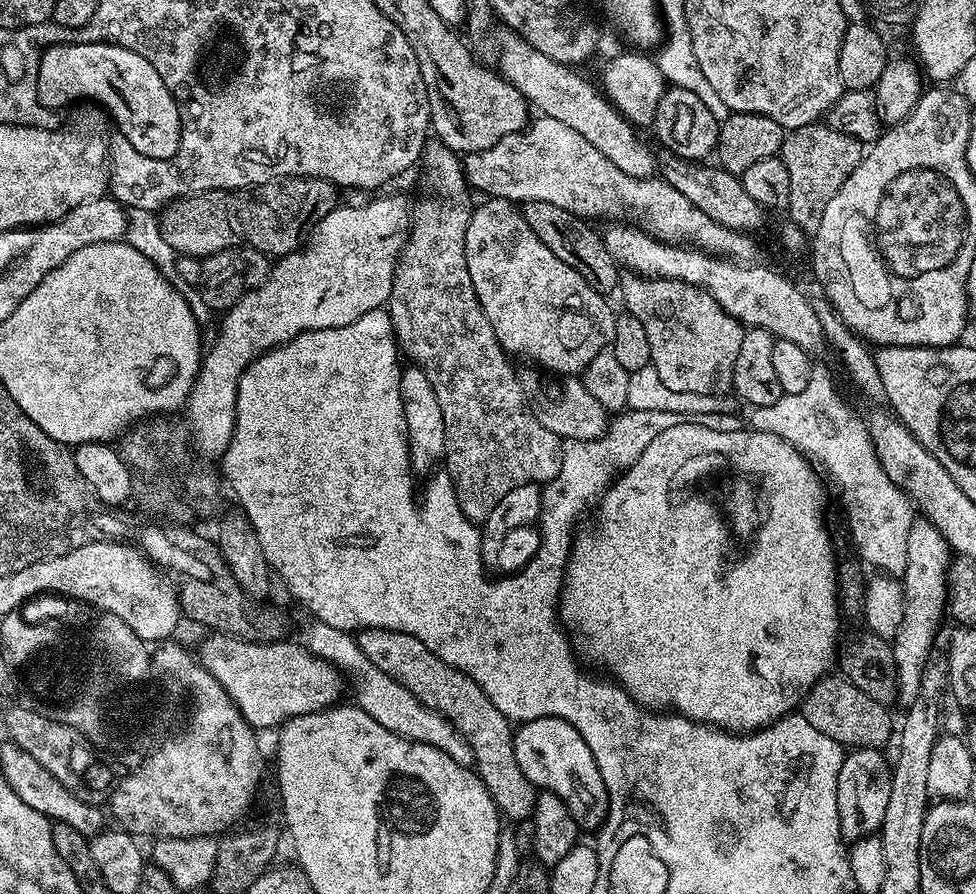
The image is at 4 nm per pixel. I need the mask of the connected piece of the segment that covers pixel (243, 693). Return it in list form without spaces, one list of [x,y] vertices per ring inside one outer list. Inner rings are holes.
[[[223,634],[205,636],[198,662],[226,690],[254,730],[279,729],[289,716],[322,712],[339,701],[342,673],[299,642],[291,644],[288,638],[261,642]]]

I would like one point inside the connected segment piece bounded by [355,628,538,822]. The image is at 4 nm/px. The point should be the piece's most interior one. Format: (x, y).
(448, 691)

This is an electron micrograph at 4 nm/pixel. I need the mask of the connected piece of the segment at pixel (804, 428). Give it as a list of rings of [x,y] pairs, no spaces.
[[[820,370],[813,371],[806,390],[798,394],[785,394],[772,404],[752,408],[751,427],[789,440],[805,456],[811,458],[825,473],[832,475],[834,483],[844,495],[844,508],[848,511],[848,528],[852,531],[855,555],[864,558],[868,552],[867,567],[879,573],[903,577],[906,570],[906,538],[914,523],[914,505],[882,470],[868,433],[867,423],[860,420],[844,405],[836,393],[836,384]]]

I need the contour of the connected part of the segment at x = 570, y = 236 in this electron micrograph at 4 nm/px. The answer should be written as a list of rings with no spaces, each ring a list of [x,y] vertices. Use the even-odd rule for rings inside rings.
[[[529,200],[523,205],[522,211],[530,230],[566,262],[566,266],[573,268],[591,288],[601,294],[615,293],[622,279],[621,269],[615,258],[606,250],[606,242],[599,231],[591,228],[589,221],[582,216],[575,216],[573,212],[562,210],[562,206],[554,206],[550,202]]]

